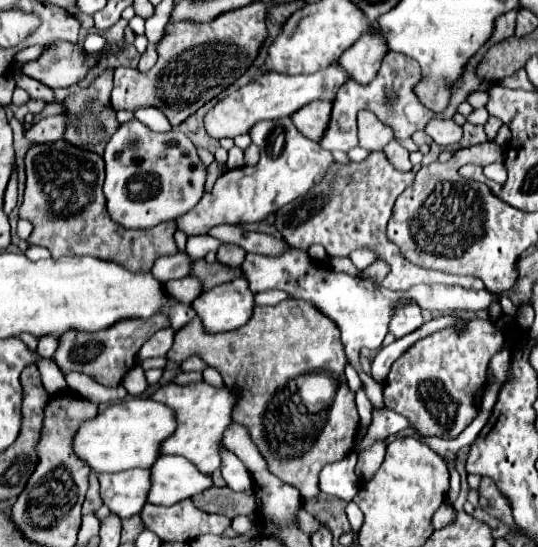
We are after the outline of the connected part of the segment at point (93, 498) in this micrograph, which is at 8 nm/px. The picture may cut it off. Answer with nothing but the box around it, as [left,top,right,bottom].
[83,471,101,515]

